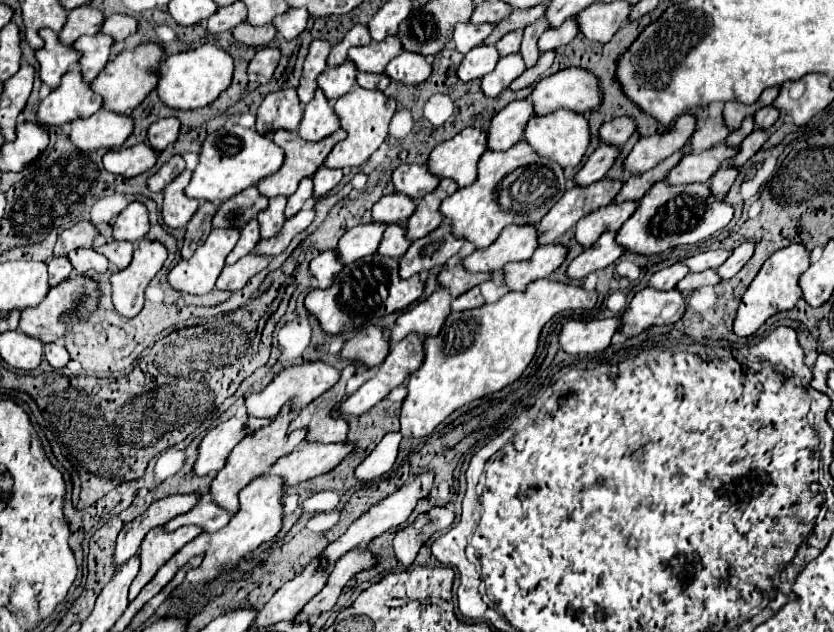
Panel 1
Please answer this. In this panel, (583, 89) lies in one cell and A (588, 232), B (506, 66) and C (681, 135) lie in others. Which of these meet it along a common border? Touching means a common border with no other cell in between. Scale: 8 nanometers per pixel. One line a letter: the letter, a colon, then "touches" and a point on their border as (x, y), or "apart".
A: apart
B: apart
C: apart

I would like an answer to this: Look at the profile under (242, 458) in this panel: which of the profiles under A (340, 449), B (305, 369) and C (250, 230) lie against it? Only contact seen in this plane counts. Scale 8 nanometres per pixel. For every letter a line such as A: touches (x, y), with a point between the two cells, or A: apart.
A: touches (284, 455)
B: touches (283, 405)
C: apart

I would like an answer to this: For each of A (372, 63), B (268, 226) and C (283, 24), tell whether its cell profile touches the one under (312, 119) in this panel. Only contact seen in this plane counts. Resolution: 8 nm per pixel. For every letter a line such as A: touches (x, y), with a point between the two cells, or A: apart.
A: apart
B: apart
C: apart

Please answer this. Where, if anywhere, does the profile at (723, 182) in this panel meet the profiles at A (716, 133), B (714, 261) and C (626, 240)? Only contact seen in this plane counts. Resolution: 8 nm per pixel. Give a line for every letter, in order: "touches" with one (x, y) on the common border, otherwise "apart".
A: apart
B: apart
C: touches (711, 194)

